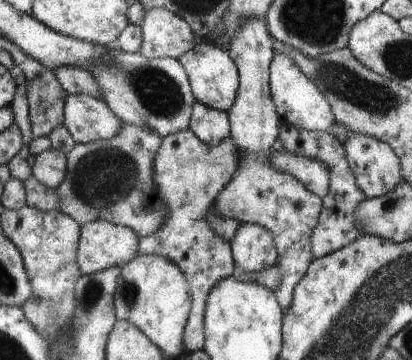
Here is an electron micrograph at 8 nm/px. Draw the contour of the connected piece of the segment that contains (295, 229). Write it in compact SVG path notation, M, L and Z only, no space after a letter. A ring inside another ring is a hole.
M250 17L237 28L231 38L228 52L238 65L241 88L236 102L229 110L231 136L239 153L237 171L213 203L213 212L241 223L256 223L266 227L277 249L277 263L281 270L280 284L274 292L278 304L287 312L292 302L293 288L305 276L311 255L311 233L318 222L321 197L314 196L290 173L271 165L271 150L276 145L280 120L270 98L270 61L272 44L267 20Z

